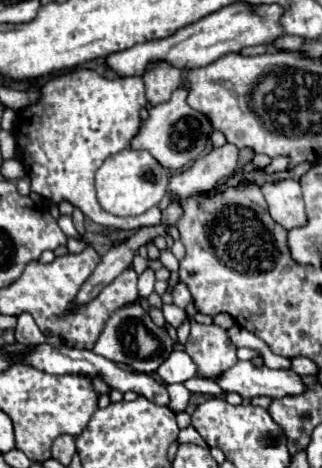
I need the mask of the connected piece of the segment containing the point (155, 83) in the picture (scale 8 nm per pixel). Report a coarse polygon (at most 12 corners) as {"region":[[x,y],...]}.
{"region":[[152,63],[142,79],[148,103],[166,103],[182,71]]}

